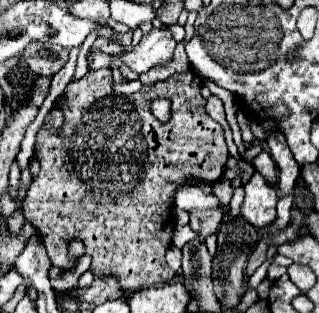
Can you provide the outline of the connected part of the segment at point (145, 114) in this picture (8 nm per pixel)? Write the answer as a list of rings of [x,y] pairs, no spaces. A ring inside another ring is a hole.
[[[103,68],[85,74],[81,80],[69,82],[65,90],[65,122],[59,132],[39,132],[37,160],[41,172],[33,180],[23,202],[23,214],[31,224],[35,224],[35,228],[39,228],[51,264],[69,270],[73,264],[67,256],[67,244],[69,240],[79,238],[85,242],[87,254],[93,258],[93,274],[111,274],[129,292],[161,286],[173,280],[175,272],[165,262],[165,252],[173,238],[173,192],[185,184],[187,178],[203,180],[203,190],[211,192],[209,184],[223,176],[227,164],[223,128],[205,110],[207,100],[201,96],[201,82],[193,82],[191,74],[183,74],[183,78],[155,82],[125,96],[113,90],[111,68]],[[157,98],[171,100],[171,116],[167,122],[157,120],[151,112],[151,102]]]

